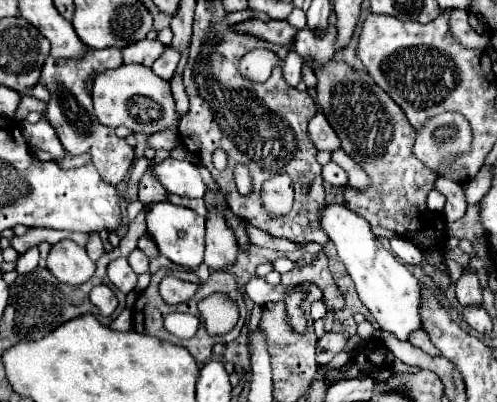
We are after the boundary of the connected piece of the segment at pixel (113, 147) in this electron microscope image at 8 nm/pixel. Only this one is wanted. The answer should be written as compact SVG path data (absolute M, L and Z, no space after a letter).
M109 47L109 49L103 49L103 51L89 49L87 51L87 59L81 59L81 61L49 57L45 61L43 75L41 75L41 81L39 81L41 85L45 85L51 91L51 101L47 103L47 115L45 117L51 121L61 145L67 149L69 155L89 153L91 155L91 163L101 173L101 177L111 185L117 185L127 177L135 153L127 145L125 139L115 135L115 131L111 127L103 127L95 119L91 95L85 91L85 79L91 77L93 73L95 75L103 73L103 69L119 67L121 63L123 61L121 61L119 47Z

